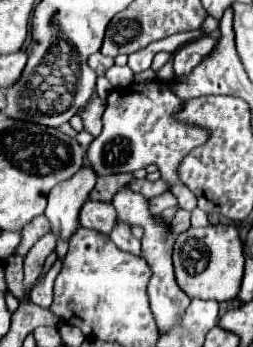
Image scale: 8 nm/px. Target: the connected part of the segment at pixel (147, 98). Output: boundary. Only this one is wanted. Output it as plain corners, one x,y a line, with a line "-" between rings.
164,80
148,84
132,82
124,90
112,90
102,116
102,134
94,138
94,142
88,148
88,162
92,164
96,174
104,176
118,172
134,172
138,168
146,168
148,164
156,164
158,172
162,174
162,180
178,198
178,206
184,210
194,210
196,196
188,190
188,186
184,186
184,182
180,182
176,170
180,168
180,162
192,148
206,142
208,132
196,126
176,122
172,118
172,112
176,112
180,104
182,100
172,94
168,82

